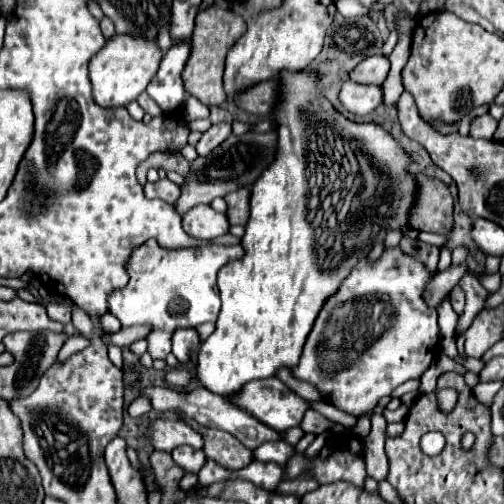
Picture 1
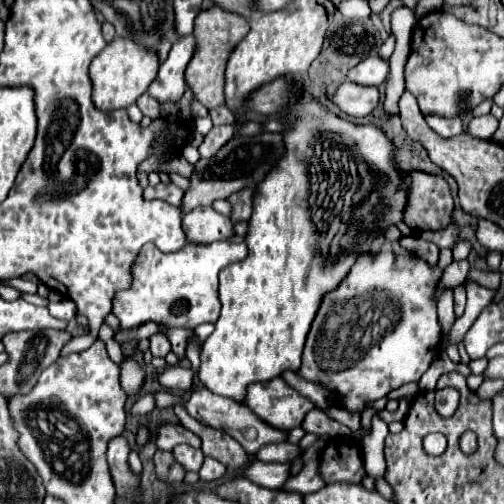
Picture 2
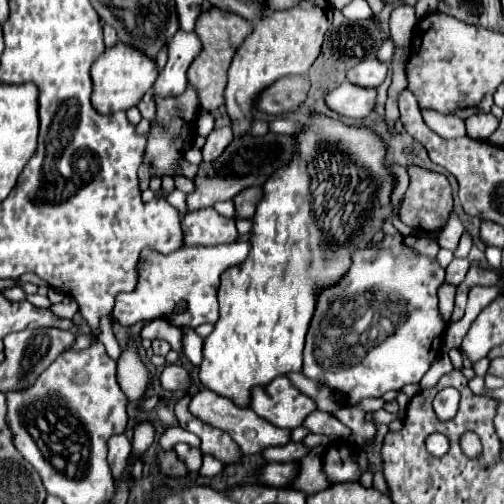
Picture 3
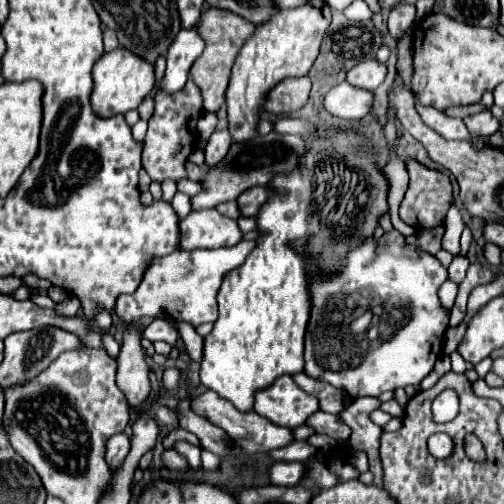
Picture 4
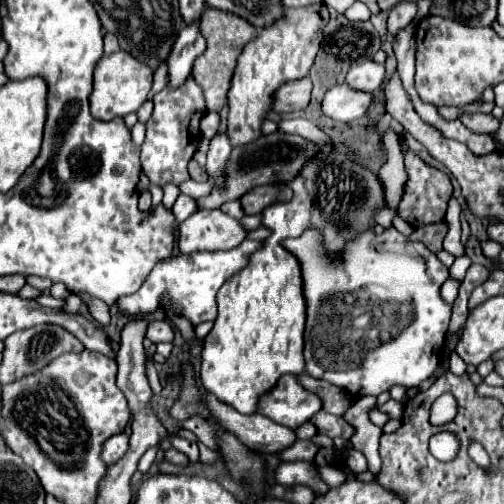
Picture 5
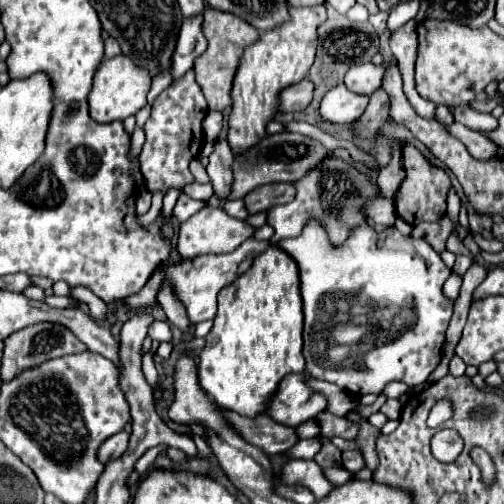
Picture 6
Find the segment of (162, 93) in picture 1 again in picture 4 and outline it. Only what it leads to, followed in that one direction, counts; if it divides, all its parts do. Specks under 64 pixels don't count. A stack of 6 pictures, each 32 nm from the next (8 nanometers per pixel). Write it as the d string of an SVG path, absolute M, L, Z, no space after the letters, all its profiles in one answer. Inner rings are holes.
M196 28L180 30L168 48L168 54L166 54L168 66L166 66L164 78L158 84L158 90L166 94L180 92L186 86L188 70L192 62L202 54L202 50L204 50L204 42L198 36Z

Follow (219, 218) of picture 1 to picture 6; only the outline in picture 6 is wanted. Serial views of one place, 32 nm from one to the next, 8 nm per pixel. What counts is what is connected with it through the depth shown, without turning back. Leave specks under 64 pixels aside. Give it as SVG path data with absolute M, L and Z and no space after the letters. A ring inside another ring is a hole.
M202 208L180 226L182 234L178 230L176 244L180 256L232 252L254 232L254 228L228 216L222 208Z

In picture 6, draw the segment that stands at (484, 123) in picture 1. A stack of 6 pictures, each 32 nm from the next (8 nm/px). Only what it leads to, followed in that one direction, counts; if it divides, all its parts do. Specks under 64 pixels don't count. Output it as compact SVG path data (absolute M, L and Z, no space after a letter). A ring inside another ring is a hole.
M466 106L456 108L454 110L454 118L458 118L466 128L476 130L476 132L492 132L498 126L498 120L492 114L482 114L482 112L474 112Z

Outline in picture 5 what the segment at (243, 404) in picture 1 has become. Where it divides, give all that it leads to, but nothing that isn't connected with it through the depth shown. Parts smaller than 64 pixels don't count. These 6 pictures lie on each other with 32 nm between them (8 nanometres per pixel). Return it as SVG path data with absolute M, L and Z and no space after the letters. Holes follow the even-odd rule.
M292 374L282 376L274 388L258 398L258 412L262 416L292 430L308 422L320 408L322 400L316 394L306 392Z

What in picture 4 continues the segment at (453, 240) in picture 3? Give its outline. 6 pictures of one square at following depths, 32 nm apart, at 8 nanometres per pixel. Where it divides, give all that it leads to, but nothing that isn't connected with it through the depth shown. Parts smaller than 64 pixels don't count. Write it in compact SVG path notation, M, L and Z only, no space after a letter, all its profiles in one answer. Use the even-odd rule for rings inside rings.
M452 206L448 216L446 216L445 233L441 245L442 248L448 249L450 253L457 256L460 251L460 237L464 228L464 222L461 214L452 214L452 212L458 212L458 208Z

